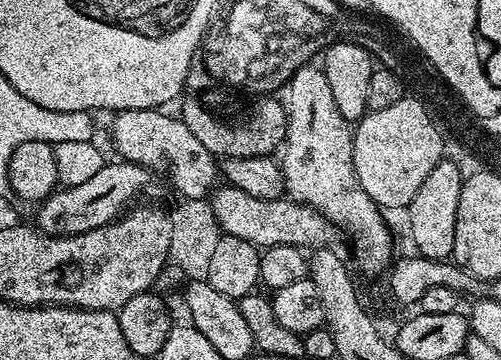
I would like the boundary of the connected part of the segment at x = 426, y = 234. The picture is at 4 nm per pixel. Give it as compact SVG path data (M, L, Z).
M451 158L441 159L434 169L430 169L430 177L422 181L422 189L414 193L414 201L406 208L408 215L408 231L412 234L415 254L427 259L452 259L454 249L454 225L458 225L458 197L462 193L464 178L459 167Z

